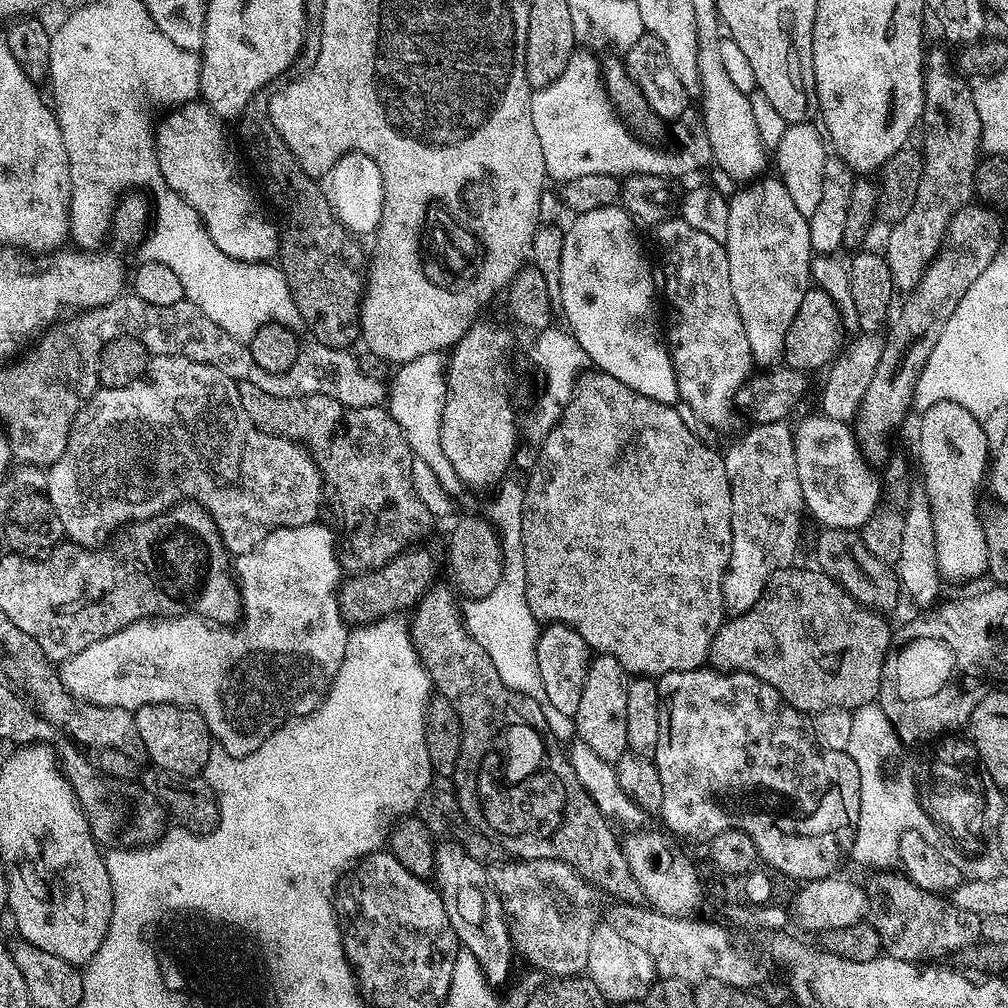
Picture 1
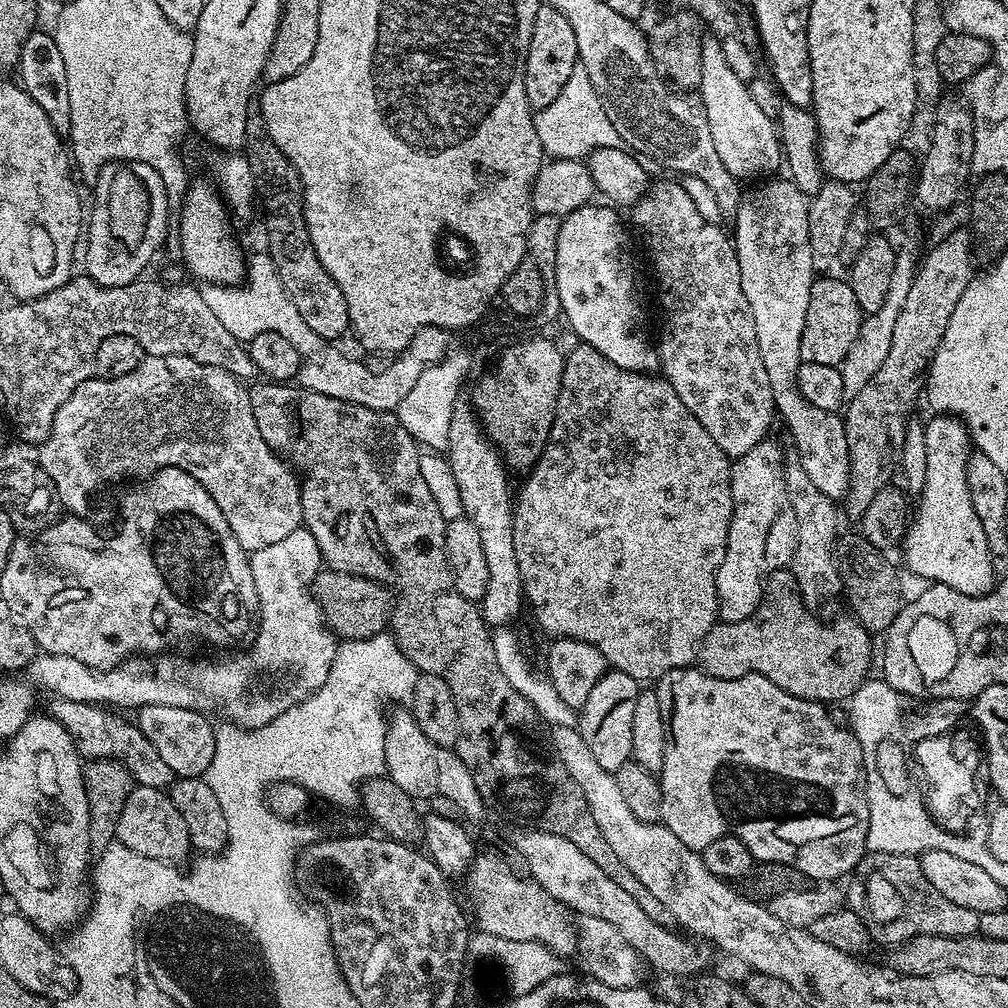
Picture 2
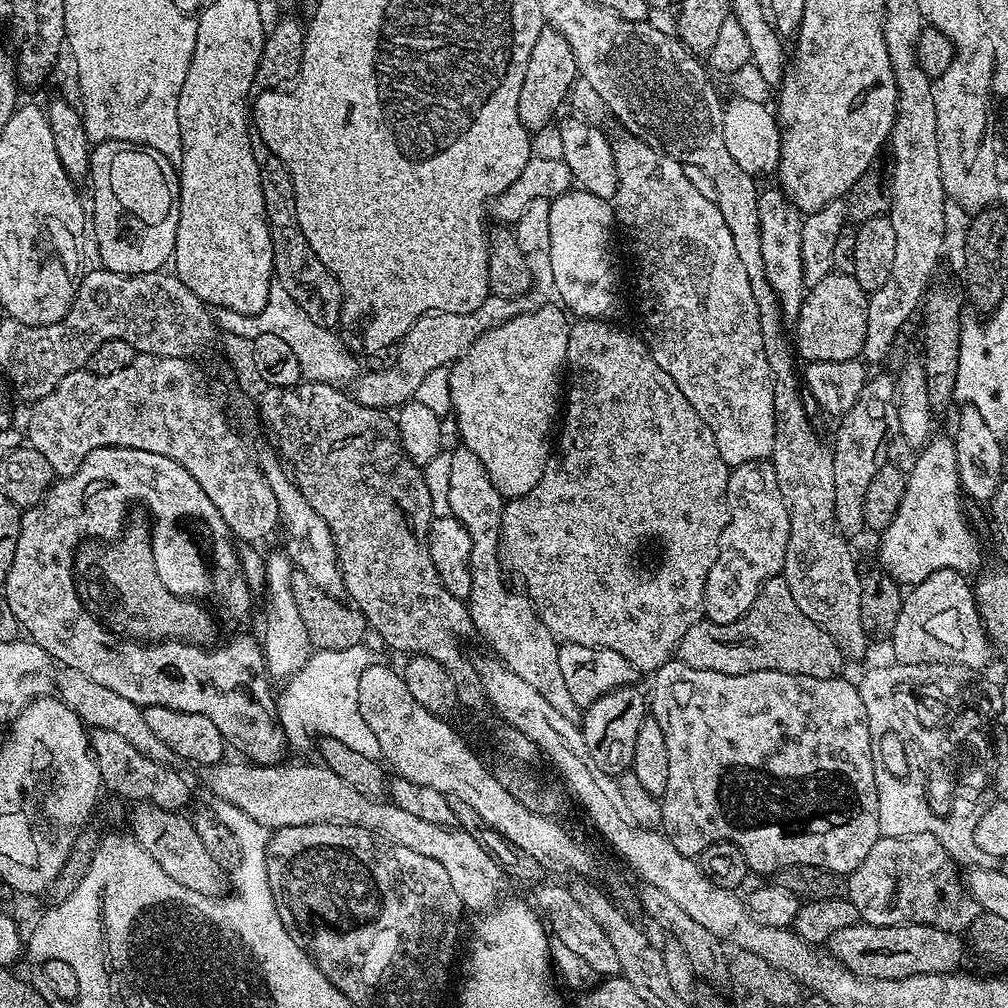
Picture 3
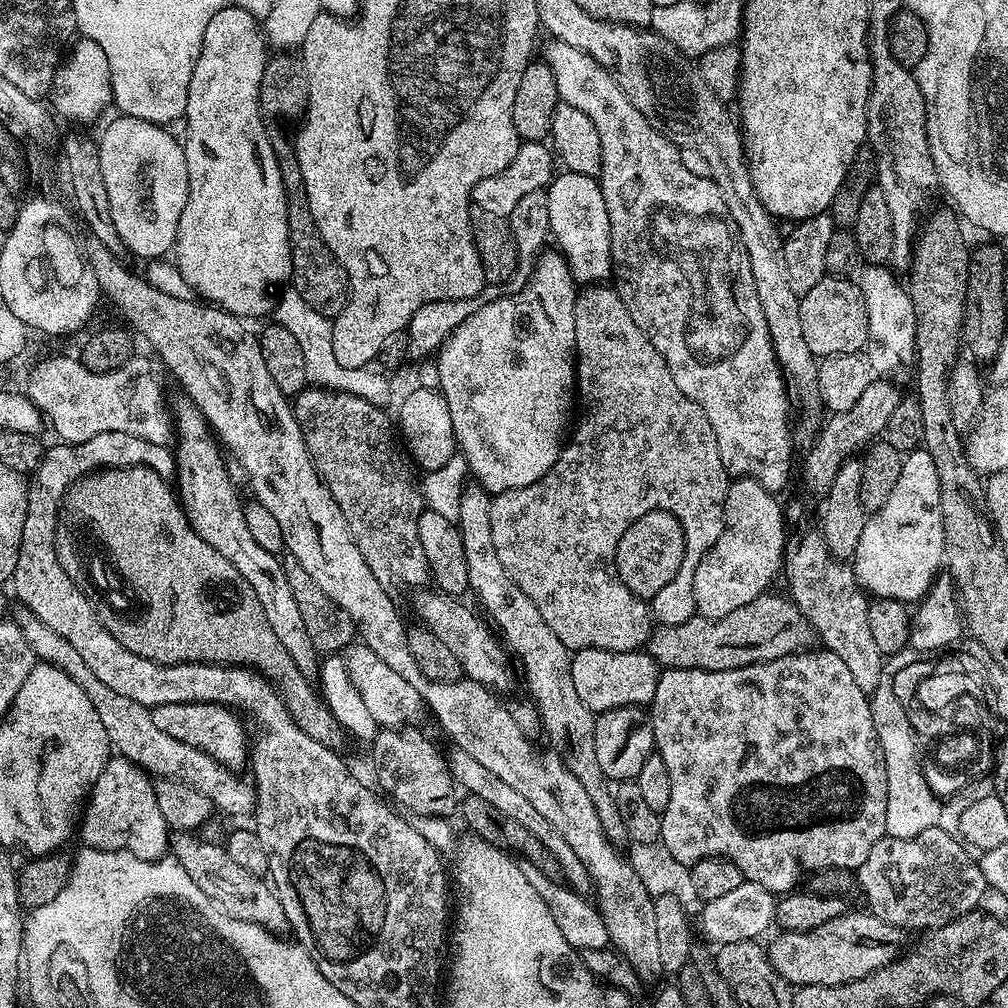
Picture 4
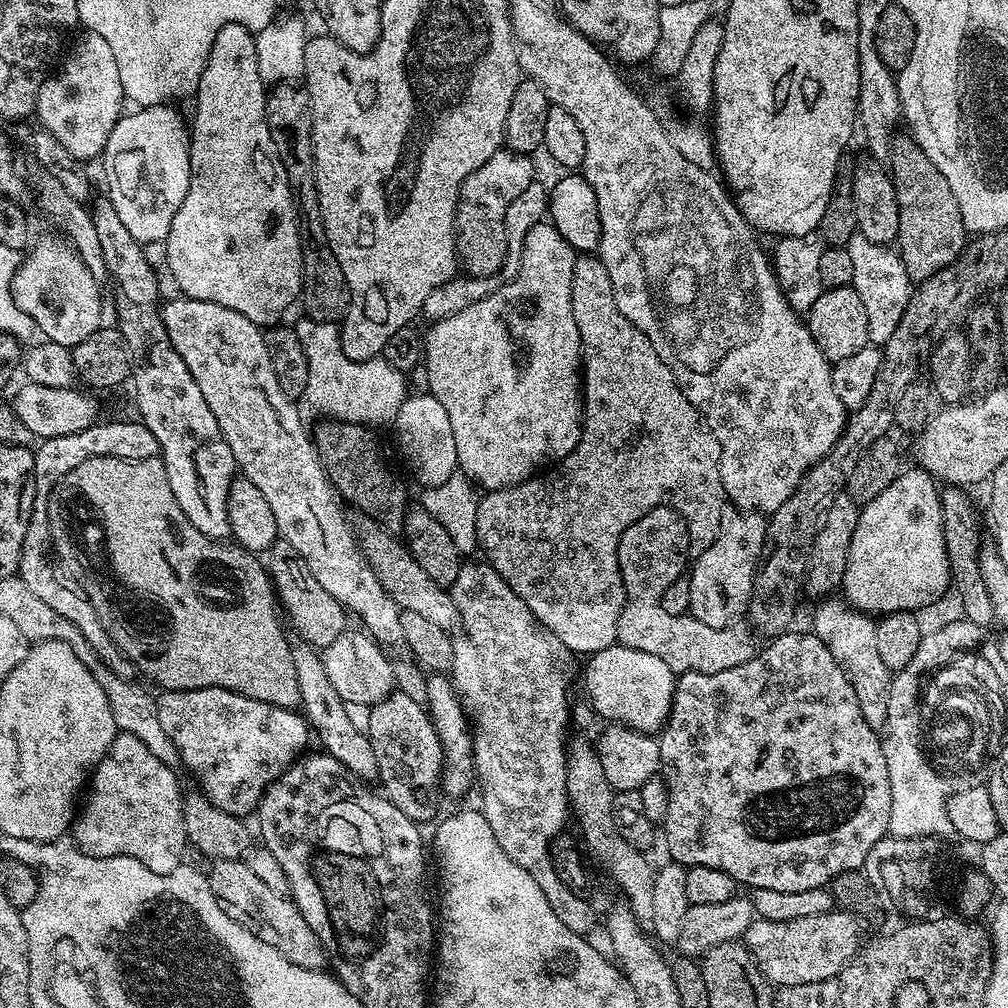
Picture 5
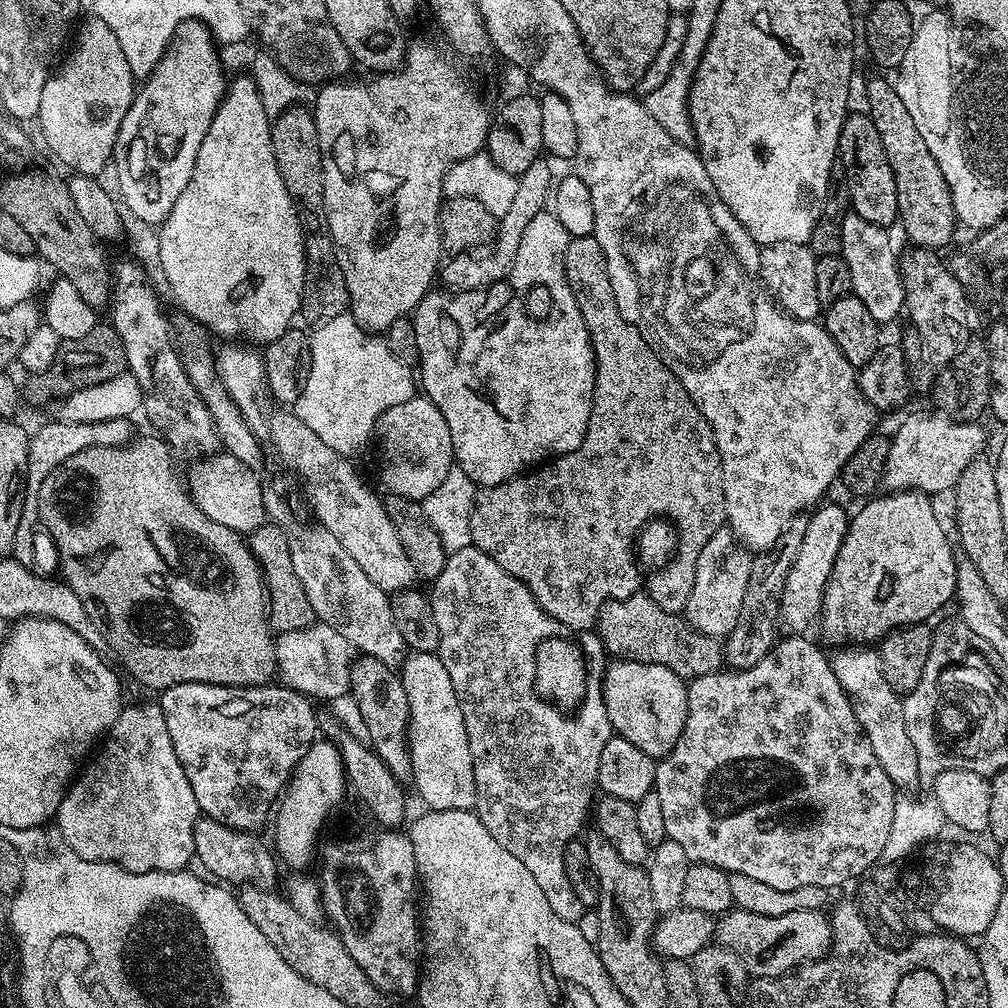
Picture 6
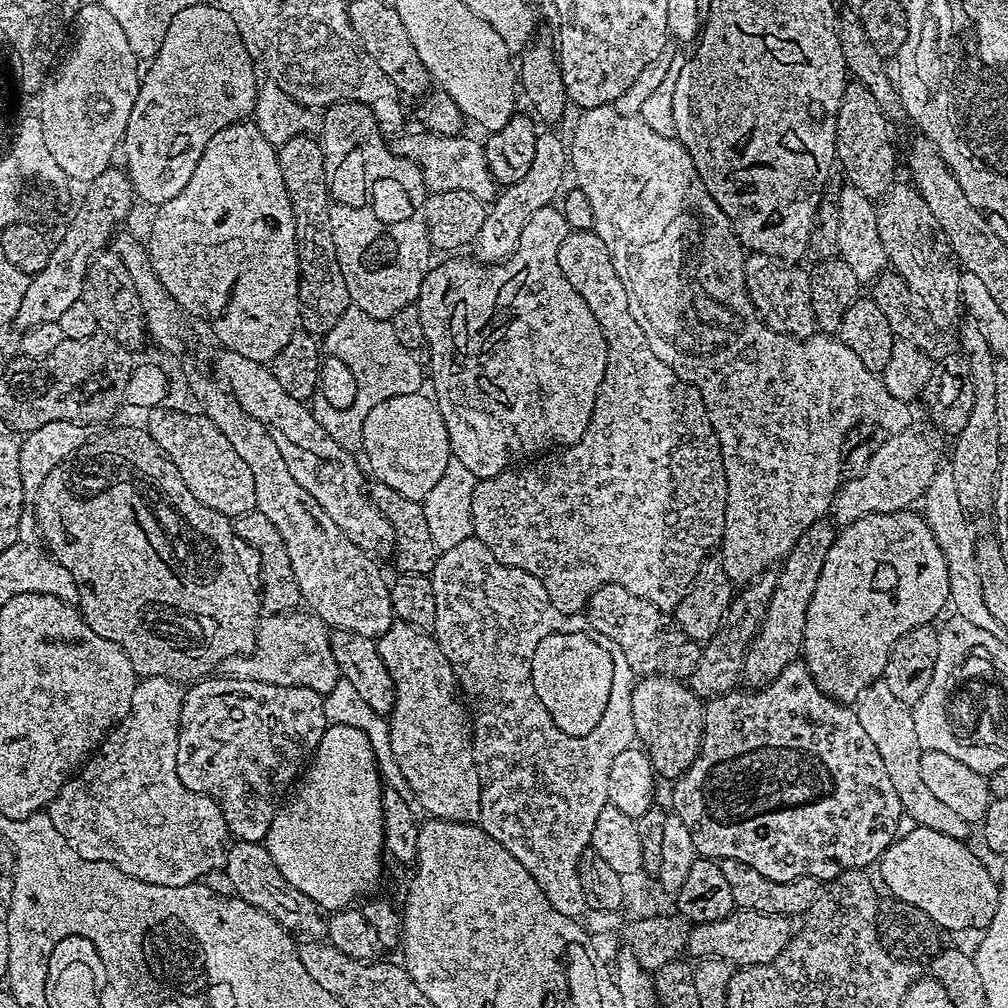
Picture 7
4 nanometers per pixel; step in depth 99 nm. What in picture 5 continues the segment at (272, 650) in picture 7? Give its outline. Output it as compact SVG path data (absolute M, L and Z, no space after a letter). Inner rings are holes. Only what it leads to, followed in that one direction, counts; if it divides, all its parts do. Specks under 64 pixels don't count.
M345 630L334 642L322 649L322 659L326 678L330 678L330 683L334 690L344 700L345 704L366 704L374 705L382 698L386 698L394 690L396 683L393 672L393 661L384 657L385 649L364 630L352 632Z

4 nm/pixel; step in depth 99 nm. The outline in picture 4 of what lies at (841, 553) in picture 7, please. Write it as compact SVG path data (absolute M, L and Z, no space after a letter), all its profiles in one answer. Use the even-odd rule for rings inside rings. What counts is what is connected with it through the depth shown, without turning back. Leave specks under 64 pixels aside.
M919 446L904 456L902 474L898 474L898 483L890 498L865 519L862 538L858 538L858 550L850 567L856 573L860 587L875 599L916 602L932 587L943 563L944 531L938 470L934 470L934 458Z

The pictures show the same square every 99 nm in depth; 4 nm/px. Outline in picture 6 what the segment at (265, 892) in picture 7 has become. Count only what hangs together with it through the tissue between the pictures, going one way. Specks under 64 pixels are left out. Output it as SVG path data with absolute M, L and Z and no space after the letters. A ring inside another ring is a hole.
M201 818L194 826L195 859L205 868L205 873L211 874L217 881L227 882L232 886L255 886L271 889L276 880L277 857L273 849L268 848L259 840L259 835L243 832L237 828L226 826L217 820Z

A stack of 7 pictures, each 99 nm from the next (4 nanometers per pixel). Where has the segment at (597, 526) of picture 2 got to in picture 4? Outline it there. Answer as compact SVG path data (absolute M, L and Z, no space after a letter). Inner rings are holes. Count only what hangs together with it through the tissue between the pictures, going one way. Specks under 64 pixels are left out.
M588 286L577 295L574 302L574 342L576 343L576 388L578 389L578 408L581 408L580 421L575 424L570 432L570 439L561 447L560 456L554 462L551 470L543 476L538 482L534 482L525 488L518 490L506 490L497 492L492 496L492 505L490 506L490 534L494 534L494 550L498 554L498 562L508 571L508 577L512 583L538 606L538 614L558 634L560 641L570 650L579 650L582 648L601 648L607 652L635 652L643 649L647 645L648 637L654 631L652 616L648 613L648 608L643 599L638 596L626 594L624 584L620 581L620 575L616 572L616 547L622 538L622 534L642 514L647 512L655 513L659 510L663 512L672 512L678 518L678 522L684 531L684 557L682 566L662 590L658 590L655 596L651 597L652 612L660 619L661 625L681 624L697 615L696 603L694 602L694 570L698 570L698 562L718 542L718 538L724 529L724 505L726 504L726 494L730 477L728 471L722 466L722 454L718 454L718 442L714 438L714 430L706 418L706 414L678 386L674 383L674 378L658 350L654 350L652 343L646 338L646 334L630 318L630 310L622 302L622 298L616 293L612 286Z

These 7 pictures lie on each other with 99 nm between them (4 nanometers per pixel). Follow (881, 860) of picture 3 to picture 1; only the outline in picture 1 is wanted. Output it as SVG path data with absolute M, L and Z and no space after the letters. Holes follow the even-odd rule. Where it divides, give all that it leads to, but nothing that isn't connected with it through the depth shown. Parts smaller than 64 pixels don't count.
M876 870L868 881L863 881L864 899L866 901L866 920L874 926L880 939L883 955L893 956L895 960L919 961L919 956L927 952L948 952L953 949L967 948L981 939L980 922L982 917L962 910L962 906L953 904L951 899L935 892L922 890L911 877L900 870Z

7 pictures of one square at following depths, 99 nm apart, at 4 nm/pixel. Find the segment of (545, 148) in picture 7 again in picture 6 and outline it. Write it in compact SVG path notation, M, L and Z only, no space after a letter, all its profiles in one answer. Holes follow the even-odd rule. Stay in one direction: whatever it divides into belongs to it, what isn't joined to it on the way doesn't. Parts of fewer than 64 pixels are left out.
M543 159L534 162L530 170L526 170L518 178L518 190L514 194L512 204L506 210L506 214L499 217L498 231L494 243L491 245L488 260L471 260L471 255L460 254L452 261L445 263L438 273L438 280L445 289L453 293L458 292L479 292L491 289L501 282L507 281L512 275L512 267L518 254L518 246L522 242L522 234L526 231L526 226L534 222L534 218L539 212L545 211L550 200L550 193L554 188L554 175L550 169L544 165Z

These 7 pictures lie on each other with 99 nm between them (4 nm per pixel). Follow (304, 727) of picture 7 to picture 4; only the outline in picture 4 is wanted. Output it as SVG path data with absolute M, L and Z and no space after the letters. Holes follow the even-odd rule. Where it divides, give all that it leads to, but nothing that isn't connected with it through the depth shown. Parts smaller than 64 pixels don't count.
M167 704L152 709L158 730L210 754L223 768L240 770L250 760L250 740L245 725L235 711L220 704Z

